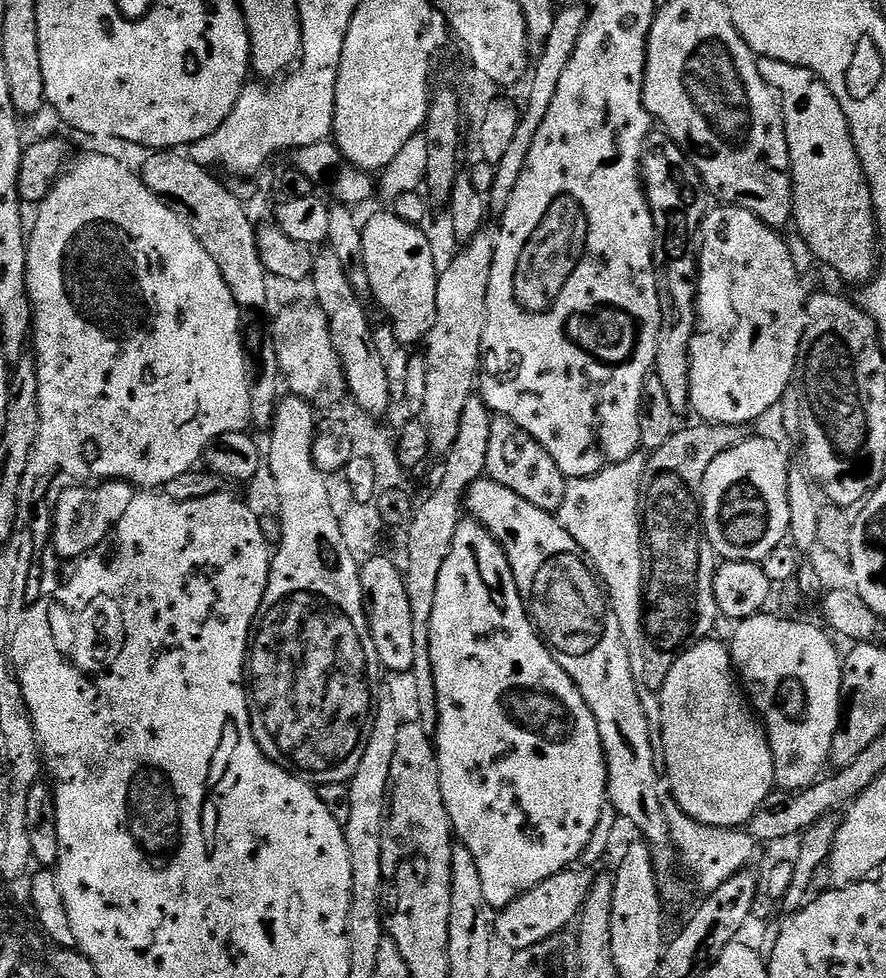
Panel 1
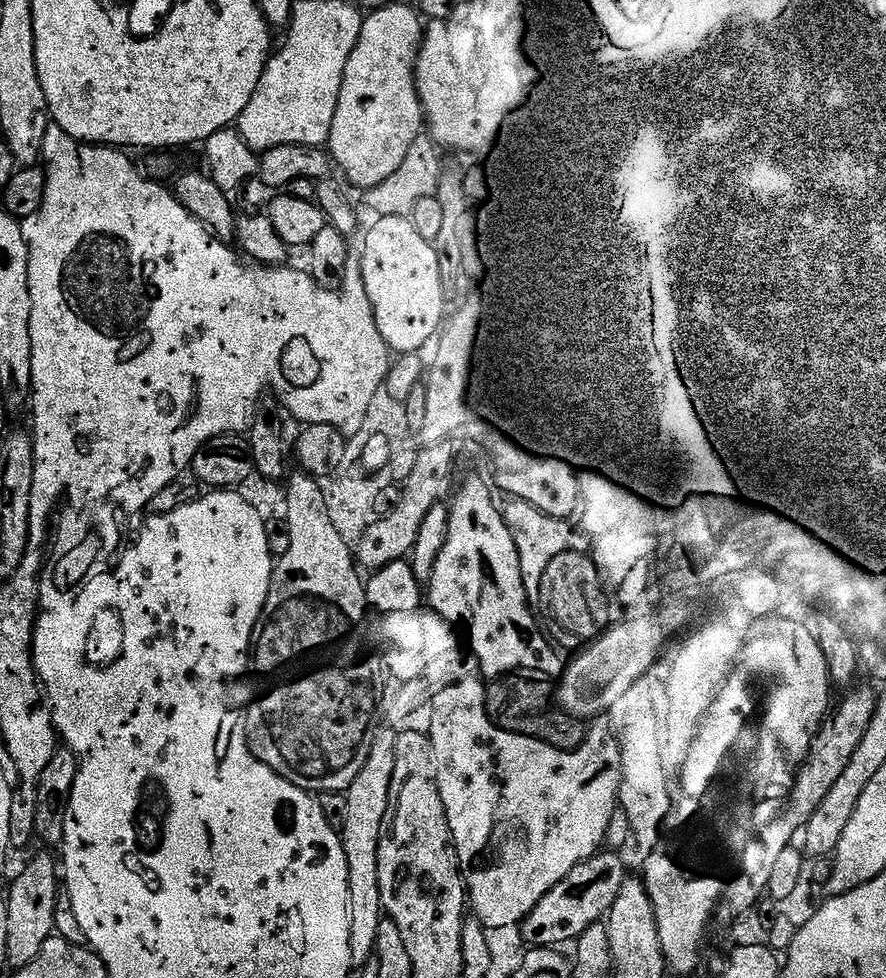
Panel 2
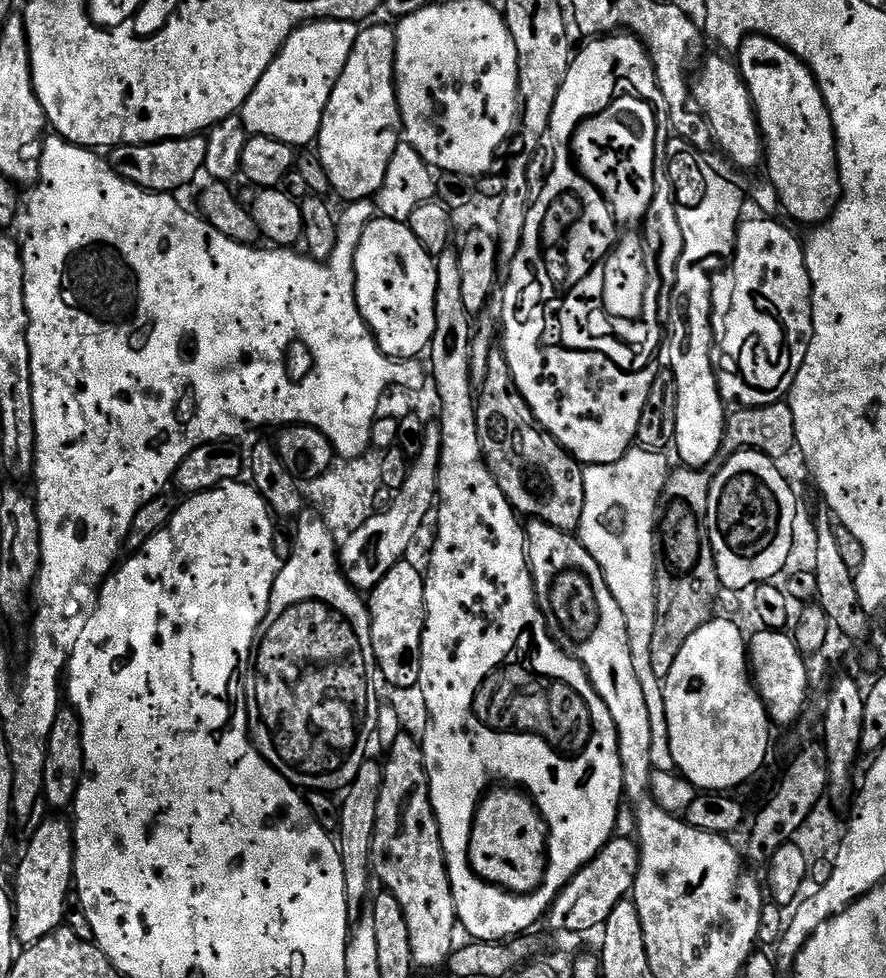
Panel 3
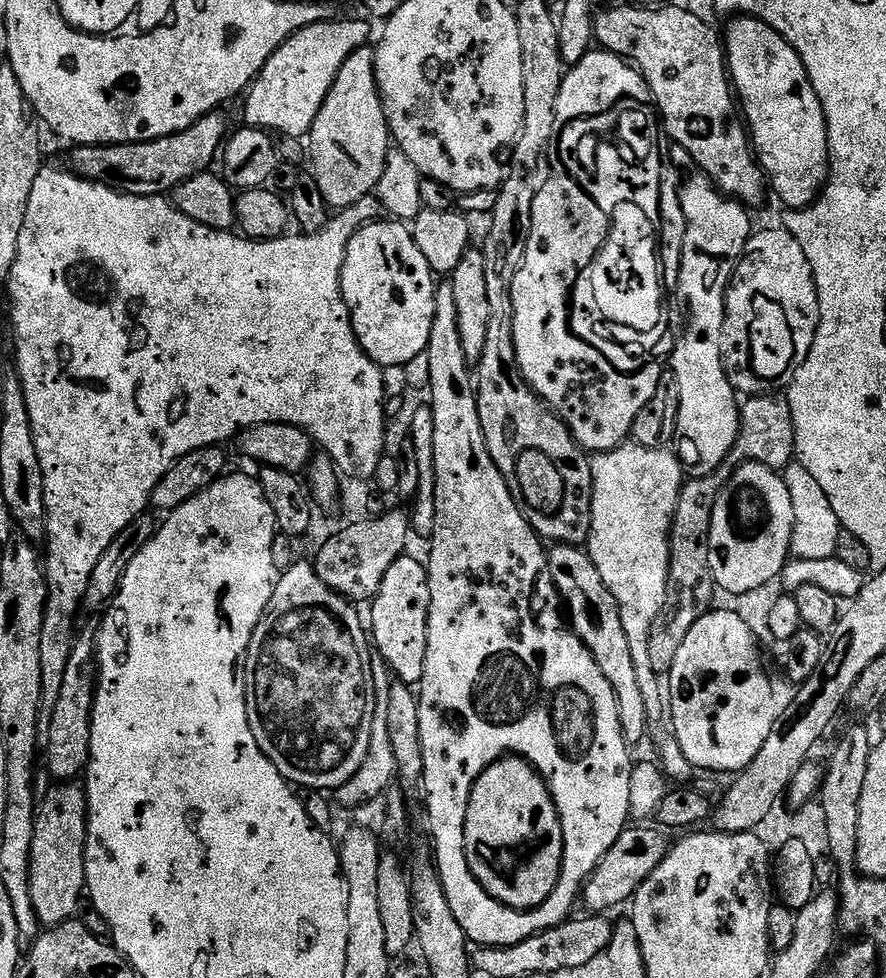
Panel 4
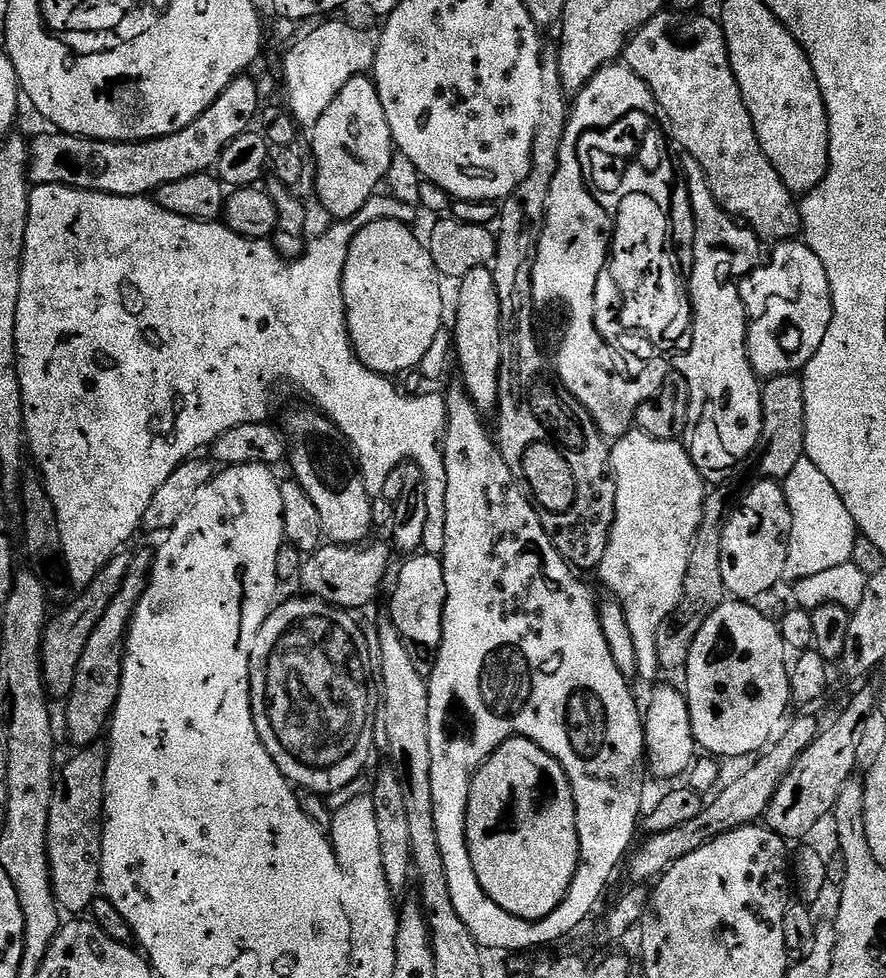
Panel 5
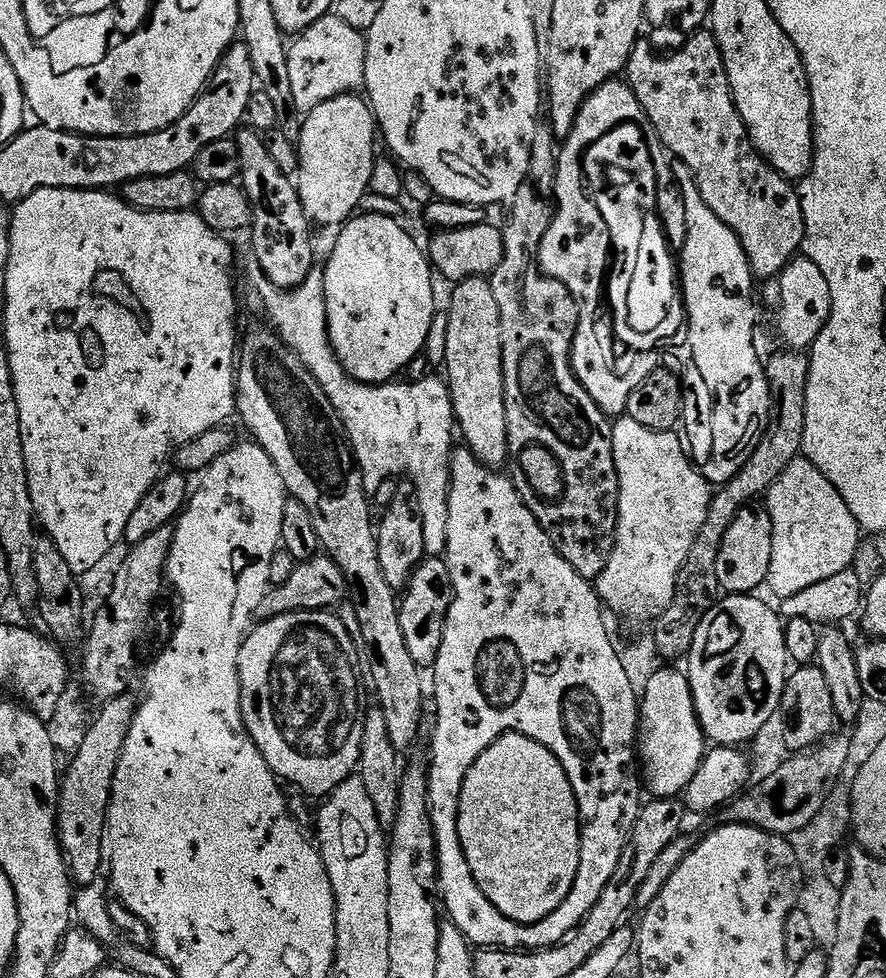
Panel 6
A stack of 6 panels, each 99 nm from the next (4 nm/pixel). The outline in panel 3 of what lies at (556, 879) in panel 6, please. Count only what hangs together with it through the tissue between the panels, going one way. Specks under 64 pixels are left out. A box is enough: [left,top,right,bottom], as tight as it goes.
[468,786,548,892]

